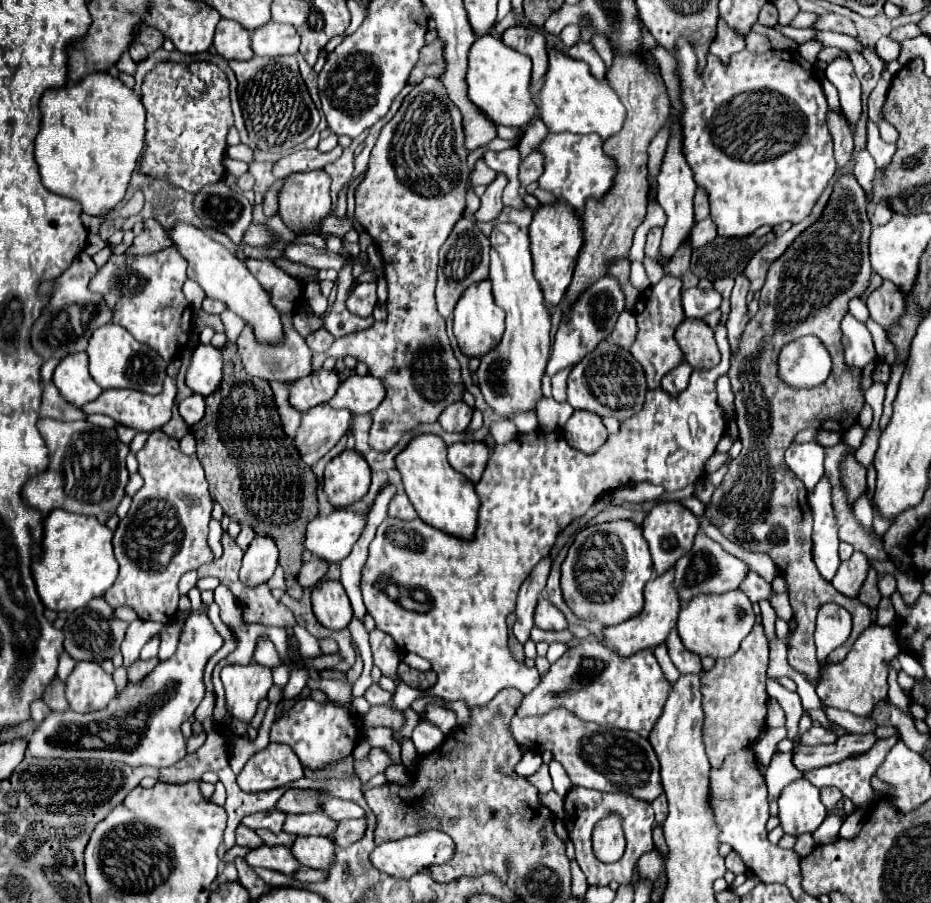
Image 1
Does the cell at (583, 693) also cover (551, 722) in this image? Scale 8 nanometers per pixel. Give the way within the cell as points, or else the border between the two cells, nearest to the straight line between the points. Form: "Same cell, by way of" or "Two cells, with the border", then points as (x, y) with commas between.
Two cells, with the border (516, 715), (520, 717), (545, 715), (547, 712), (552, 711), (552, 709), (565, 707), (566, 711), (573, 712), (574, 715), (583, 720), (606, 727)

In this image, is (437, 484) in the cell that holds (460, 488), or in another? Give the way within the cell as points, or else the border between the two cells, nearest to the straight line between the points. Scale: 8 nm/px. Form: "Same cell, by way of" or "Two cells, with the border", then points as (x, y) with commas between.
Same cell, by way of (448, 487)

